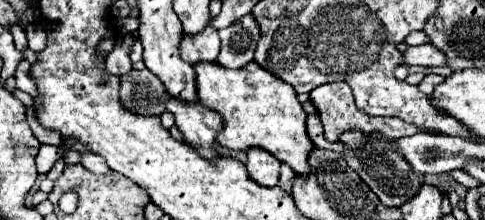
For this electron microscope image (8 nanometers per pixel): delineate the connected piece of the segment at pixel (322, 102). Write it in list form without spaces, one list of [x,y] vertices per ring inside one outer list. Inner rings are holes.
[[[336,82],[336,84],[322,84],[318,88],[314,88],[310,92],[310,98],[318,110],[318,116],[324,124],[324,134],[330,142],[336,142],[338,136],[344,132],[344,130],[350,130],[350,128],[360,128],[364,134],[382,134],[382,136],[388,136],[388,138],[404,138],[404,136],[412,136],[414,132],[418,132],[418,128],[414,124],[408,124],[408,122],[402,122],[400,118],[372,118],[368,114],[364,114],[362,110],[356,108],[354,104],[354,94],[352,94],[352,88],[346,84],[346,82]]]

